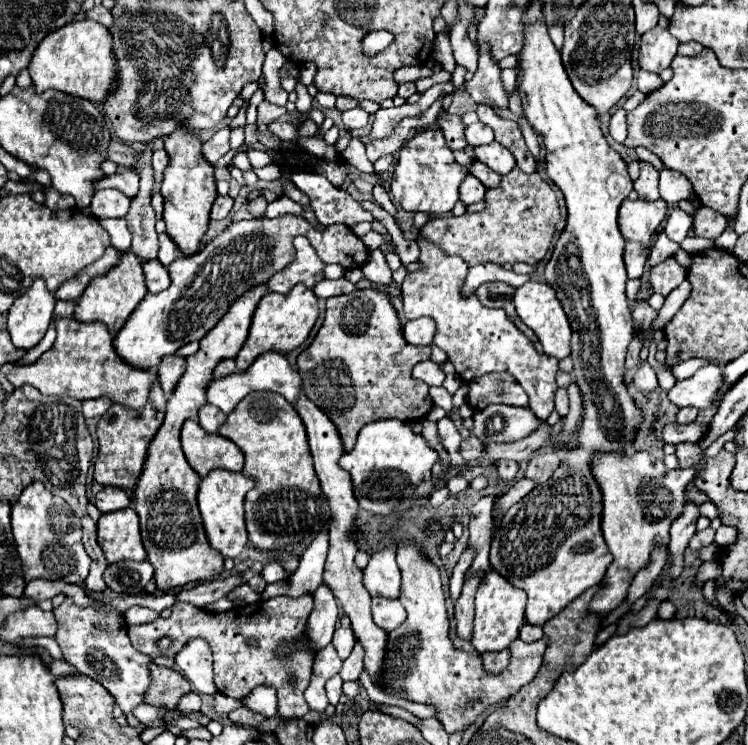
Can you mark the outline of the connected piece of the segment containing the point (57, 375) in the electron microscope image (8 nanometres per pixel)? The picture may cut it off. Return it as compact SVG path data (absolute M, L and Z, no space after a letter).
M56 318L56 342L54 346L44 352L34 364L30 366L14 366L6 378L18 388L24 384L32 384L36 386L44 396L74 396L78 400L90 400L90 398L102 398L108 396L112 398L116 404L124 404L130 408L142 408L146 404L148 392L152 382L156 380L154 374L146 372L146 370L136 370L132 366L128 366L126 362L122 362L112 346L112 336L108 332L108 328L104 328L104 324L80 324L74 318Z

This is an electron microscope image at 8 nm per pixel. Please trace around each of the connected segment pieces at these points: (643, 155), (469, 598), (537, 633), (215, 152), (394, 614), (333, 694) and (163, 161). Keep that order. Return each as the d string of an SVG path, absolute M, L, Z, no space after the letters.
M638 146L635 148L636 154L640 161L645 161L651 163L658 171L660 171L662 167L661 160L652 152L650 152L647 148L643 146Z
M480 572L480 576L472 576L472 580L464 582L462 594L456 600L456 622L458 622L458 634L464 640L470 640L472 636L472 620L474 620L474 594L480 584L480 578L486 576L486 572Z
M524 624L524 626L520 628L520 638L522 638L524 642L536 642L536 640L540 640L542 636L544 636L544 632L542 632L540 626Z
M224 126L208 142L202 144L202 156L204 156L204 160L208 160L210 164L216 164L230 150L228 142L230 142L230 128Z
M372 598L372 616L380 628L392 632L406 620L406 610L398 600Z
M338 674L326 682L326 694L330 698L330 704L338 704L340 694L342 694L342 678Z
M154 150L154 156L152 156L152 166L156 172L164 172L164 168L168 166L170 158L166 154L166 150Z

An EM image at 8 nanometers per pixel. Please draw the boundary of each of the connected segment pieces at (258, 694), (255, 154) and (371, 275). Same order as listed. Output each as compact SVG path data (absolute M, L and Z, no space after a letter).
M260 686L254 688L246 698L244 704L252 708L254 712L260 712L264 716L278 716L278 698L274 686Z
M250 150L248 152L248 158L250 158L252 168L262 168L262 166L268 166L270 164L268 152L262 152L262 150Z
M379 249L369 252L369 258L361 270L365 277L374 283L388 285L392 280L392 271L386 262L385 255Z

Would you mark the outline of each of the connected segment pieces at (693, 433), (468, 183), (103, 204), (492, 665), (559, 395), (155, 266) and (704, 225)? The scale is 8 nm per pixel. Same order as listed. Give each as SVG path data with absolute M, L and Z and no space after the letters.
M668 424L662 432L666 444L680 444L680 442L700 442L700 436L708 432L708 424Z
M468 174L468 176L462 180L462 184L460 184L460 200L462 200L466 206L468 206L468 204L482 202L482 200L484 200L484 194L486 194L486 188L484 188L484 184L482 184L476 176Z
M114 188L98 190L96 196L92 196L90 204L90 210L96 218L124 218L128 208L130 208L130 198Z
M510 650L486 652L486 654L482 654L482 660L484 660L484 668L490 674L498 674L498 672L502 672L508 666L508 662L510 662Z
M558 388L558 392L556 392L556 412L562 418L568 414L568 394L564 388Z
M158 260L144 262L142 268L144 268L144 278L146 278L146 288L150 294L156 294L156 292L166 290L170 286L168 268L162 266Z
M700 206L700 210L696 212L696 218L694 218L696 236L716 240L724 232L724 228L726 228L726 218L722 214L712 212L712 208Z

